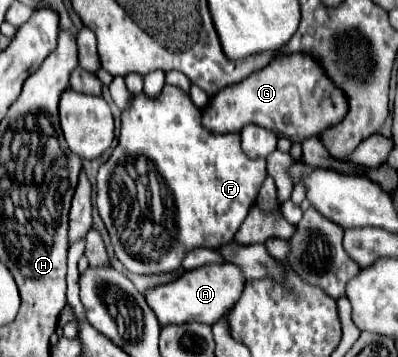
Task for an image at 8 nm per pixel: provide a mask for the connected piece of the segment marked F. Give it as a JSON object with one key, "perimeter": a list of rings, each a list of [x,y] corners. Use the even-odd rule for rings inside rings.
{"perimeter":[[[164,85],[162,93],[156,95],[156,97],[148,97],[144,91],[138,93],[138,95],[130,95],[130,107],[126,111],[122,111],[122,125],[120,125],[120,137],[118,137],[118,145],[114,147],[110,159],[100,167],[98,171],[98,185],[96,185],[96,207],[100,211],[100,217],[110,233],[110,239],[112,239],[112,245],[114,245],[114,251],[116,251],[116,257],[120,259],[120,263],[132,271],[132,273],[162,273],[162,271],[174,271],[180,267],[184,255],[196,247],[220,247],[224,243],[230,243],[234,239],[234,233],[238,231],[238,227],[242,225],[242,221],[246,219],[246,215],[250,213],[250,209],[254,207],[254,201],[256,201],[256,195],[258,195],[258,189],[262,187],[266,179],[266,159],[254,159],[250,161],[244,151],[240,149],[240,135],[238,133],[226,133],[226,135],[216,135],[216,133],[210,133],[206,131],[202,125],[200,125],[200,109],[192,103],[190,95],[184,95],[184,91],[180,91],[180,87],[168,87]],[[138,157],[144,157],[146,159],[146,175],[138,175],[136,173],[136,179],[130,179],[130,181],[122,181],[118,179],[118,169],[136,169],[134,167],[134,161]]]}

